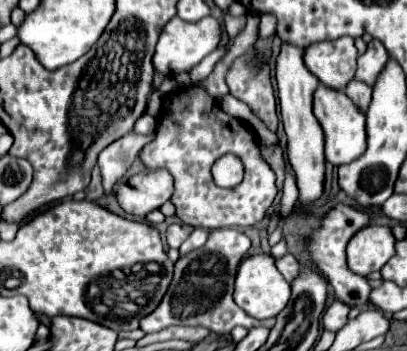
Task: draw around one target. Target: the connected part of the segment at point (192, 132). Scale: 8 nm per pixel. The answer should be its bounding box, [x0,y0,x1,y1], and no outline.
[140,90,278,230]

